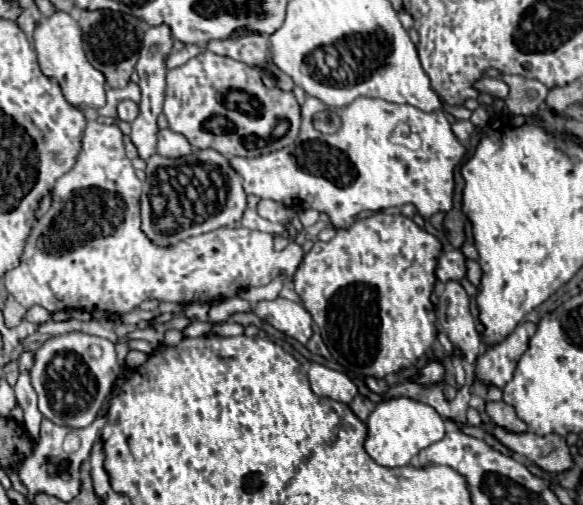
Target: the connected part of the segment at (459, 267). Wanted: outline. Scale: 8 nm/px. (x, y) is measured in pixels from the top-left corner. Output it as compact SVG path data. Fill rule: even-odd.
M448 250L438 256L438 266L436 266L436 278L440 282L448 280L460 280L466 276L466 258L460 250Z

